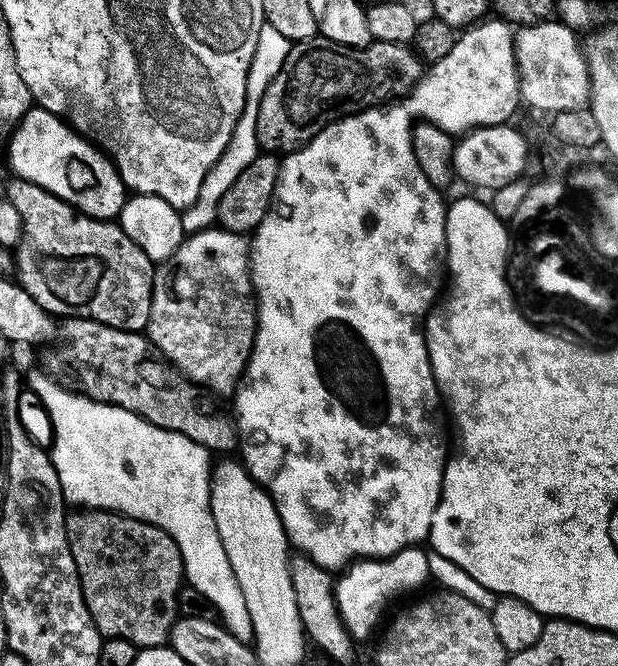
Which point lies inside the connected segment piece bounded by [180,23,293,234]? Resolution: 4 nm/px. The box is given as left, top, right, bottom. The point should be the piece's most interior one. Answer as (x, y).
(273, 48)

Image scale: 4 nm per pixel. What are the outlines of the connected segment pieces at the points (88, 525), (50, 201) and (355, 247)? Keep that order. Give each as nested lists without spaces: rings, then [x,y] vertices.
[[[107,510],[69,511],[64,525],[70,554],[74,554],[74,566],[78,566],[84,601],[101,637],[122,638],[135,644],[137,649],[167,645],[178,619],[180,588],[186,584],[184,563],[174,538],[144,520]]]
[[[15,178],[9,181],[6,199],[18,210],[24,227],[24,238],[14,252],[14,264],[24,264],[24,268],[14,268],[14,272],[26,294],[53,317],[97,320],[118,330],[143,333],[150,322],[157,265],[144,253],[142,246],[133,242],[119,223],[88,216],[50,194],[50,190],[34,186],[34,182]]]
[[[485,18],[479,24],[463,29],[454,42],[454,50],[450,50],[450,54],[446,54],[446,58],[442,58],[437,64],[431,65],[415,88],[399,102],[373,106],[353,112],[350,116],[341,116],[327,124],[309,144],[304,144],[283,157],[272,209],[250,236],[252,284],[257,303],[256,341],[244,370],[244,379],[234,393],[234,419],[239,463],[270,494],[278,510],[278,518],[282,518],[289,545],[297,553],[318,562],[318,566],[329,570],[343,570],[361,558],[383,560],[386,556],[401,552],[403,548],[420,546],[428,540],[428,532],[434,522],[434,510],[438,506],[440,491],[444,485],[446,451],[444,452],[444,424],[440,421],[442,397],[432,373],[428,343],[424,341],[424,321],[441,295],[440,279],[445,279],[446,276],[448,214],[446,200],[440,197],[443,196],[441,189],[425,180],[422,170],[416,164],[412,149],[412,129],[417,122],[427,122],[450,134],[467,134],[473,128],[508,124],[516,107],[521,107],[521,104],[520,72],[516,68],[513,25],[501,18]]]

